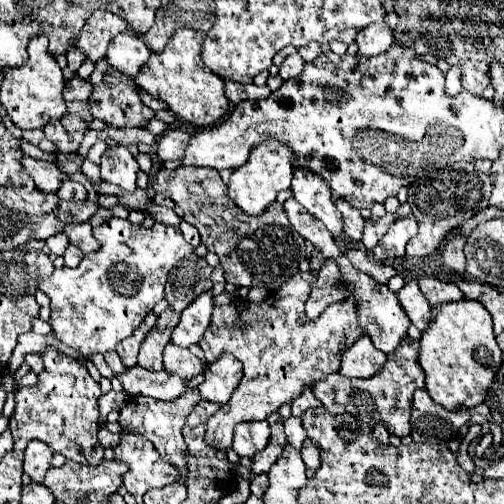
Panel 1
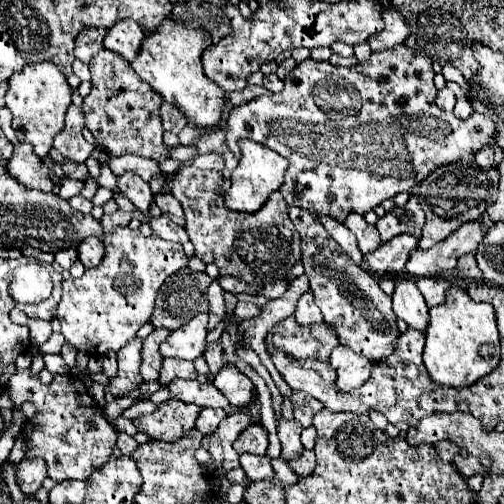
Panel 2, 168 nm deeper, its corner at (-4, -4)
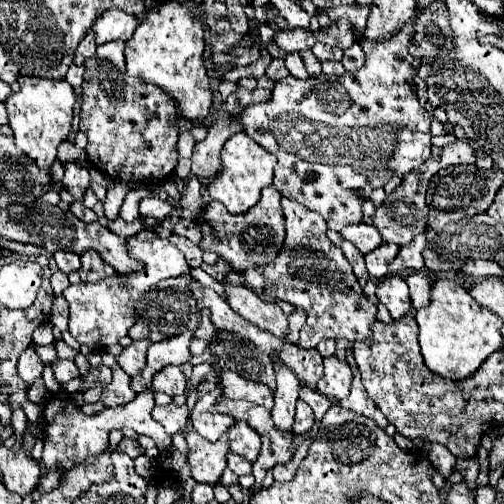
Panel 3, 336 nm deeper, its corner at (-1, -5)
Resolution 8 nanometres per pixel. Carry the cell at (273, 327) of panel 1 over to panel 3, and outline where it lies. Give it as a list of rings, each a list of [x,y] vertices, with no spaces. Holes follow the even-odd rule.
[[[193,430],[185,432],[187,440],[187,464],[191,466],[191,478],[197,484],[209,484],[215,486],[227,468],[227,452],[229,452],[229,442],[227,436],[219,438],[219,442],[211,444],[203,436],[195,434]]]

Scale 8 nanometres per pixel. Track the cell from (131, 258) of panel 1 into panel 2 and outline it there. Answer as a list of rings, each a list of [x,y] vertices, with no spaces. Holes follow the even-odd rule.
[[[116,227],[112,235],[104,237],[104,245],[106,255],[100,265],[86,269],[80,279],[68,277],[62,281],[62,301],[58,305],[58,321],[62,323],[62,333],[66,341],[78,351],[92,351],[98,355],[104,355],[106,351],[118,351],[128,341],[132,341],[138,329],[152,317],[156,293],[166,277],[188,265],[188,257],[180,243],[164,241],[156,235],[144,237],[140,231],[132,231],[130,227]]]

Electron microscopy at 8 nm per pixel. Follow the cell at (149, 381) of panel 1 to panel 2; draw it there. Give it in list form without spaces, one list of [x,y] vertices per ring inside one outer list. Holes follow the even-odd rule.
[[[174,379],[168,385],[164,385],[164,389],[168,389],[172,399],[184,403],[194,403],[200,407],[220,407],[226,413],[242,411],[242,407],[232,407],[212,383],[198,383],[196,379]]]

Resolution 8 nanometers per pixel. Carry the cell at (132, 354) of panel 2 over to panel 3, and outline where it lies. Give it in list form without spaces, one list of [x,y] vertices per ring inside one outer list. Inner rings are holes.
[[[113,366],[113,382],[103,390],[101,402],[105,406],[125,406],[135,396],[131,394],[131,376],[127,376],[119,366]]]

